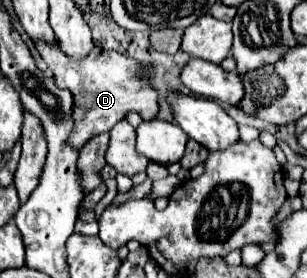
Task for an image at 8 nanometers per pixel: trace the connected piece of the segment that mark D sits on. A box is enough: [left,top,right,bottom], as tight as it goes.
[36,42,160,150]

